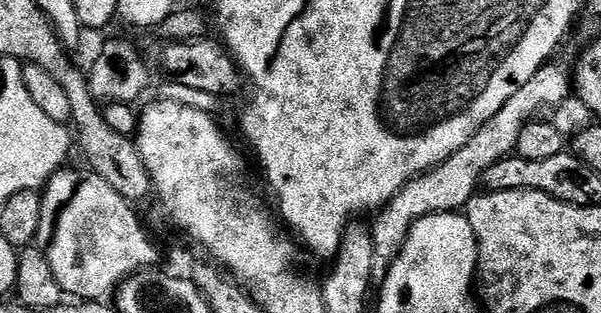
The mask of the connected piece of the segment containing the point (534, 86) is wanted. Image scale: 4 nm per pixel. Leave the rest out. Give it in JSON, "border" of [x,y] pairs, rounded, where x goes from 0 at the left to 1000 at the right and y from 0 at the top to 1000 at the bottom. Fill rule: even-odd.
{"border":[[[928,192],[915,195],[897,217],[817,383],[810,383],[804,406],[744,514],[734,518],[725,537],[712,543],[694,569],[687,569],[661,617],[644,655],[637,658],[624,687],[617,716],[619,741],[619,888],[621,907],[632,914],[641,901],[656,831],[667,812],[671,780],[682,728],[710,687],[755,681],[772,668],[775,649],[795,610],[810,537],[830,511],[849,502],[860,476],[864,422],[877,393],[902,361],[905,339],[925,345],[950,300],[950,224]]]}

